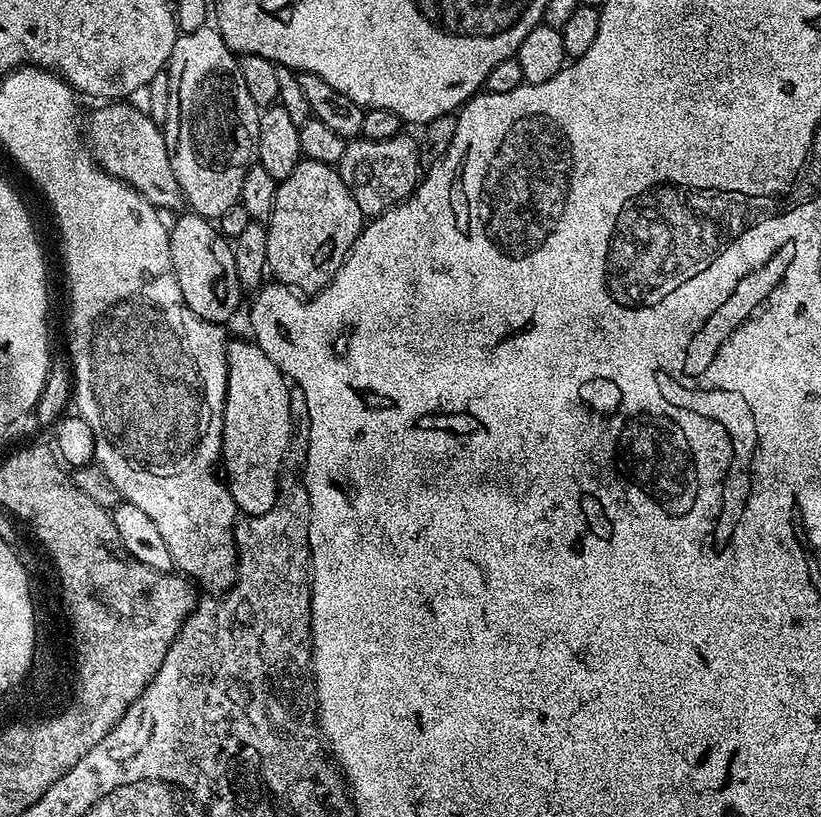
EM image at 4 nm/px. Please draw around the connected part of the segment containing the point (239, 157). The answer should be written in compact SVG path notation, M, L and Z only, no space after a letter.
M205 26L177 35L166 71L170 94L168 119L162 125L162 135L168 144L174 178L195 215L219 218L230 210L230 206L240 203L242 182L246 182L246 174L257 163L261 109L256 107L254 98L250 98L246 90L237 53L229 48L215 27Z

